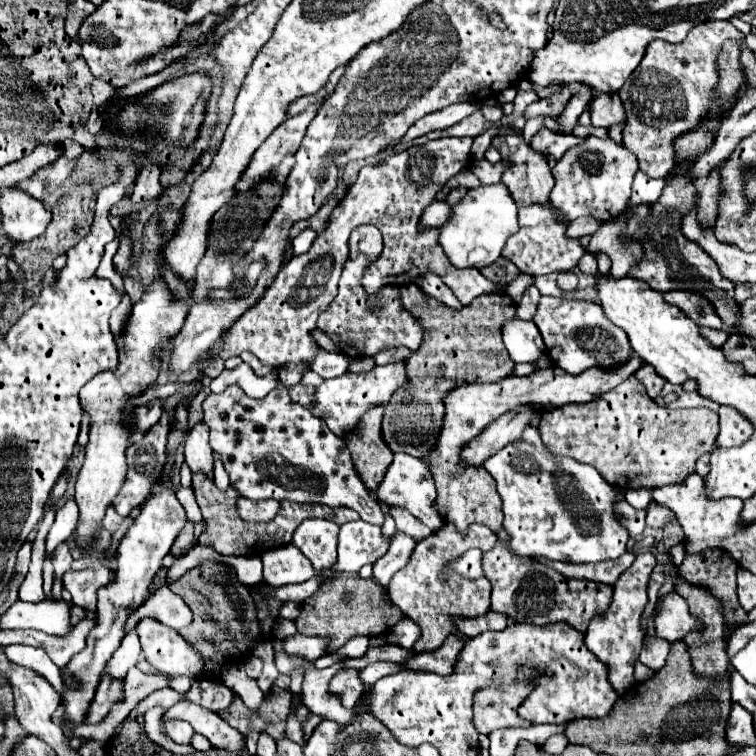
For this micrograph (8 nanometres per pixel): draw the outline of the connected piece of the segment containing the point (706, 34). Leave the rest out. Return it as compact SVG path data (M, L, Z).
M714 20L696 24L678 44L652 40L646 46L646 54L642 64L638 64L638 72L626 80L626 84L618 90L618 96L626 110L622 144L638 156L640 170L650 178L662 178L672 170L674 136L680 136L682 132L702 124L706 116L712 116L712 112L718 110L720 102L712 94L714 86L718 84L716 54L724 40L742 40L742 36L744 34L738 32L730 22Z

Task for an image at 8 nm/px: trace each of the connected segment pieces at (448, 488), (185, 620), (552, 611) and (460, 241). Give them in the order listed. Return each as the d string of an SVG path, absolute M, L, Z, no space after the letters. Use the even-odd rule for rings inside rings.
M630 358L630 364L622 368L614 368L614 372L598 372L598 368L588 368L586 372L578 376L570 376L562 372L562 368L552 366L544 370L536 370L530 376L508 376L506 380L492 382L492 384L462 384L446 396L446 416L444 426L438 438L438 444L434 446L434 452L424 456L424 460L432 468L432 476L438 488L436 508L444 522L454 524L460 532L468 532L470 524L484 524L492 528L492 532L498 532L502 528L502 502L496 496L496 484L494 478L484 468L464 468L460 466L460 452L466 442L470 442L474 436L482 432L490 422L494 422L498 416L506 414L508 410L530 404L538 410L560 408L564 404L582 404L590 402L596 396L608 392L610 388L618 386L622 380L632 376L640 368L638 358Z
M162 586L128 618L124 634L128 634L145 617L156 618L170 628L174 626L174 630L180 630L192 622L192 612L186 602L167 586Z
M502 528L498 532L498 542L492 550L484 552L482 558L482 570L484 576L492 584L492 610L506 614L514 622L526 622L526 624L552 624L552 622L568 622L578 632L586 632L588 624L596 616L604 616L610 602L612 602L612 586L610 584L598 584L590 580L576 580L566 578L558 574L554 568L544 566L532 558L522 558L510 552L506 546L508 532Z
M480 184L476 188L470 188L466 196L454 208L450 208L448 222L438 230L438 244L454 268L480 270L496 262L506 240L518 232L518 206L514 204L504 184Z

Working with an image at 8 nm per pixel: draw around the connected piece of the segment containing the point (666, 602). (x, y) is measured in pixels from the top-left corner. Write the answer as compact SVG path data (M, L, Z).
M672 592L658 600L658 616L656 616L656 634L668 642L682 640L688 632L702 630L704 624L700 618L690 616L688 604L674 596Z

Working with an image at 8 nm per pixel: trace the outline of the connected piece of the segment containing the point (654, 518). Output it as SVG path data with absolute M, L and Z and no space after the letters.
M650 502L648 516L646 516L646 524L648 526L652 526L652 528L664 528L664 524L670 522L670 520L676 520L670 510L666 510L664 506L660 506L656 502Z

